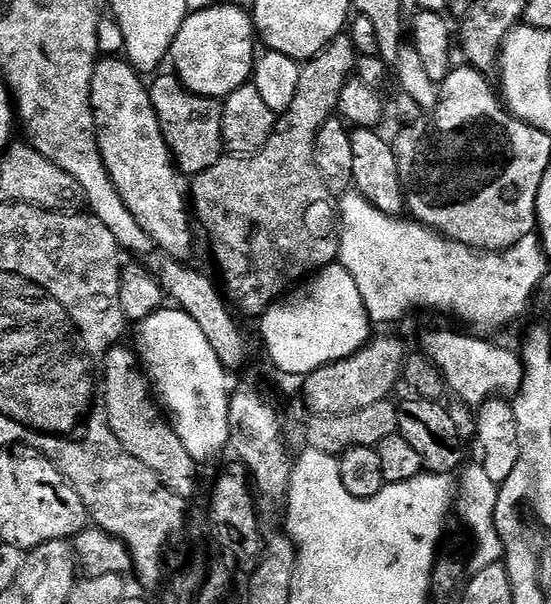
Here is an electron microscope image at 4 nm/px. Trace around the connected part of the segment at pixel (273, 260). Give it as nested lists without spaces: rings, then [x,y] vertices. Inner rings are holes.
[[[348,34],[335,36],[326,47],[323,48],[312,60],[307,61],[300,69],[300,77],[298,78],[298,90],[295,91],[294,100],[290,103],[288,109],[279,113],[276,121],[276,128],[272,132],[272,137],[266,142],[266,146],[262,146],[258,151],[252,153],[251,156],[233,156],[225,154],[220,157],[220,161],[214,166],[210,166],[210,170],[202,170],[202,174],[191,177],[192,194],[190,190],[190,204],[194,209],[194,216],[200,219],[200,224],[204,227],[204,232],[208,235],[208,240],[212,243],[212,256],[216,259],[216,264],[220,267],[220,276],[224,279],[223,287],[228,287],[227,295],[232,295],[231,303],[241,308],[248,316],[253,318],[259,317],[269,306],[275,304],[285,294],[291,293],[301,282],[307,281],[309,277],[325,268],[327,264],[337,263],[340,254],[340,217],[338,215],[337,201],[330,194],[330,190],[326,190],[326,182],[322,182],[322,174],[318,174],[318,166],[314,162],[314,146],[318,142],[318,130],[322,130],[322,126],[327,120],[333,119],[337,115],[340,107],[340,99],[342,98],[342,86],[346,86],[348,80],[353,79],[356,71],[356,62],[358,59],[358,51],[356,52],[356,44],[348,37]]]

